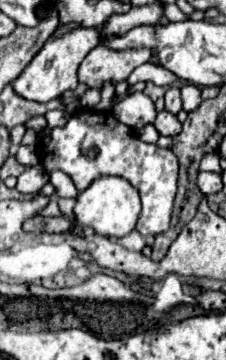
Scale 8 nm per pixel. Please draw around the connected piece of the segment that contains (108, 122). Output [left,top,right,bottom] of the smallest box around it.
[40,110,178,236]

